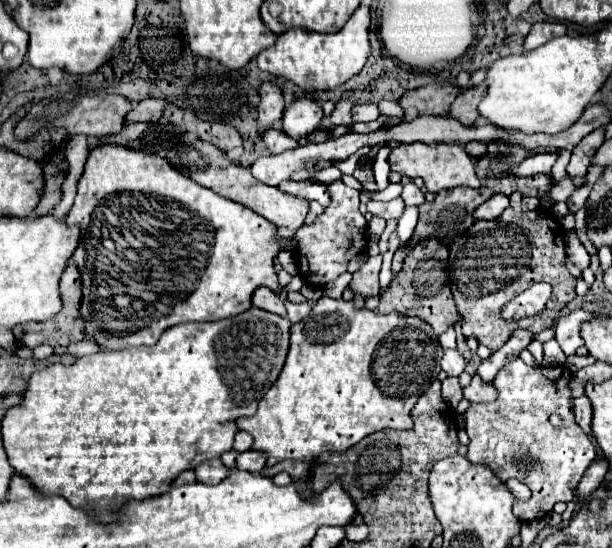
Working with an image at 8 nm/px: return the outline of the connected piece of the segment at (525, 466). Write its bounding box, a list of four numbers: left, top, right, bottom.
[464,358,596,522]

